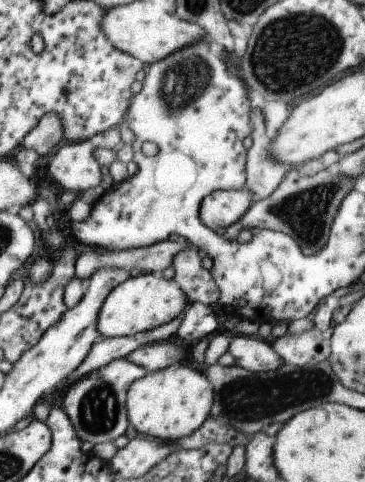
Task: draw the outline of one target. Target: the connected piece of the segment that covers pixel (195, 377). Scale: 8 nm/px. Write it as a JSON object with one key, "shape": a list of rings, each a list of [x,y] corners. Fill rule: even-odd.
{"shape":[[[178,363],[132,382],[126,401],[128,420],[144,437],[170,443],[194,434],[210,416],[213,400],[214,388],[207,374]]]}

